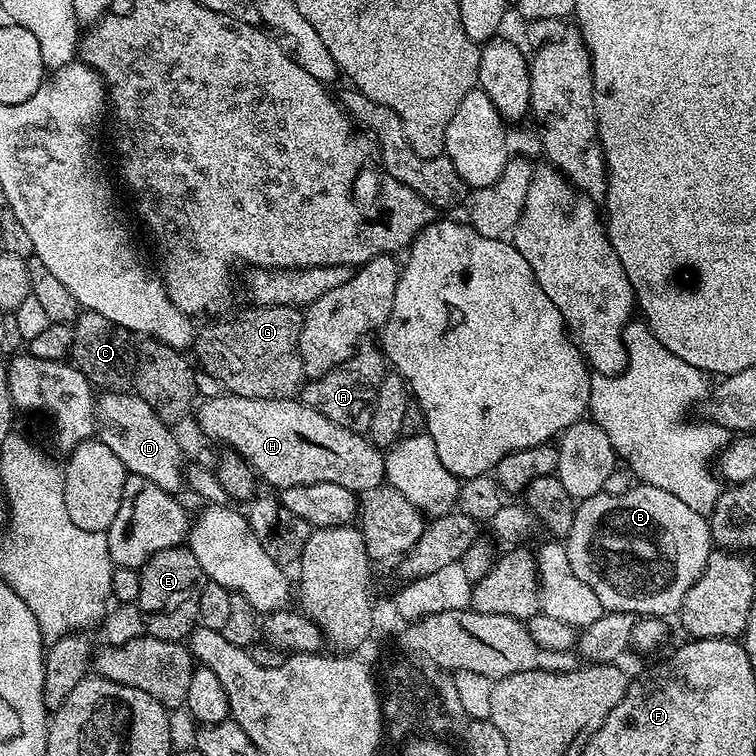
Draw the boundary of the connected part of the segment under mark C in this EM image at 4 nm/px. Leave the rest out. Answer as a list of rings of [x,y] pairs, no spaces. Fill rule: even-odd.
[[[81,311],[72,325],[71,363],[97,389],[104,392],[128,392],[133,387],[132,375],[136,369],[136,349],[133,333],[110,322],[103,314]]]

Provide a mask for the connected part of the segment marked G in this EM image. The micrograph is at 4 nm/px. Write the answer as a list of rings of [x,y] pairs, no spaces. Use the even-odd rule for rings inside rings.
[[[290,306],[249,307],[249,312],[240,312],[233,320],[220,318],[208,322],[196,333],[194,353],[199,367],[206,374],[213,375],[225,393],[242,398],[270,398],[271,400],[291,400],[299,397],[305,383],[304,367],[300,357],[300,331],[304,312]]]

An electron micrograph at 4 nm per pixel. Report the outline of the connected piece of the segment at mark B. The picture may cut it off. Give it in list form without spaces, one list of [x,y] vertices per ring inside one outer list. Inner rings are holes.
[[[642,483],[631,486],[624,494],[608,494],[600,491],[594,497],[579,501],[574,514],[574,526],[570,526],[570,534],[566,538],[566,547],[570,566],[574,566],[574,574],[578,574],[578,578],[582,578],[582,582],[586,582],[586,586],[590,586],[590,590],[594,590],[594,594],[598,594],[598,602],[602,602],[604,609],[609,612],[635,612],[641,617],[659,616],[661,618],[668,618],[671,612],[672,615],[679,613],[682,598],[686,598],[686,590],[690,590],[690,586],[694,586],[694,582],[698,582],[698,578],[714,550],[712,525],[705,516],[690,510],[690,506],[686,506],[686,502],[680,501],[679,498],[674,498],[674,494],[666,494],[666,490],[658,490],[658,486]]]

